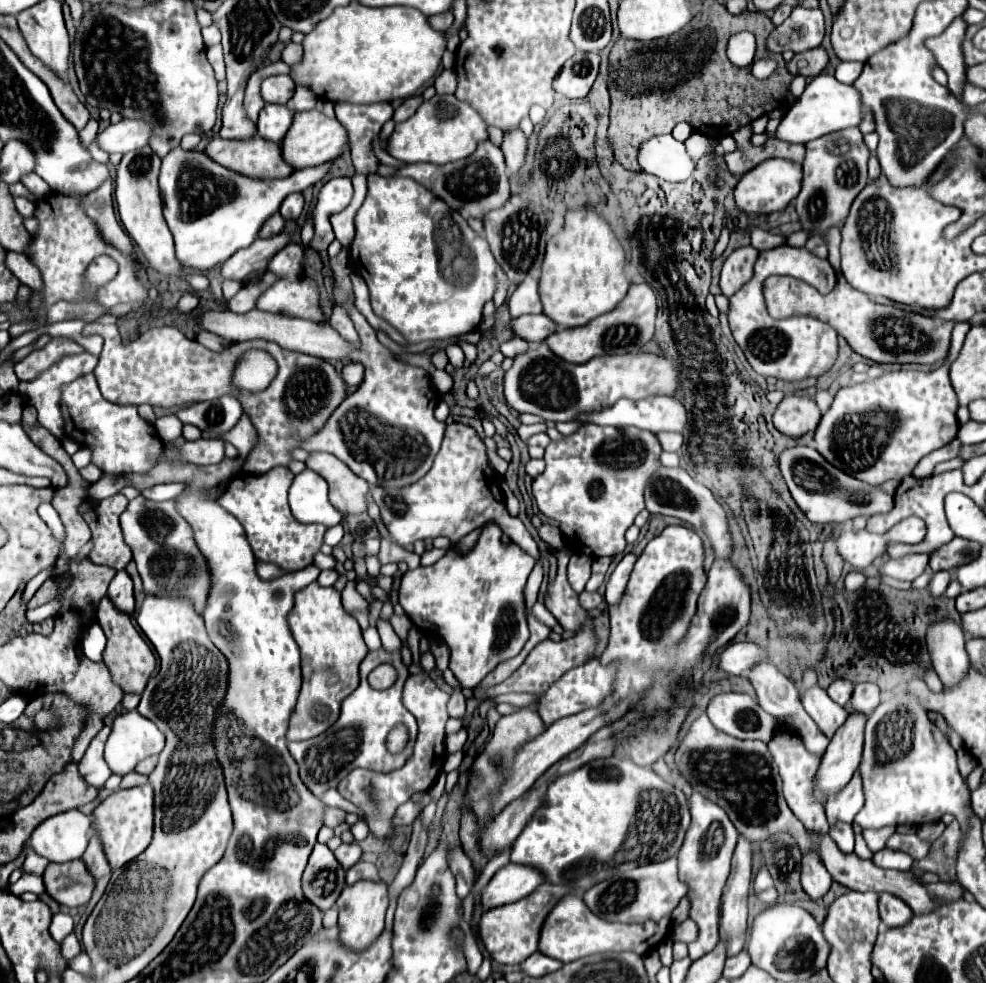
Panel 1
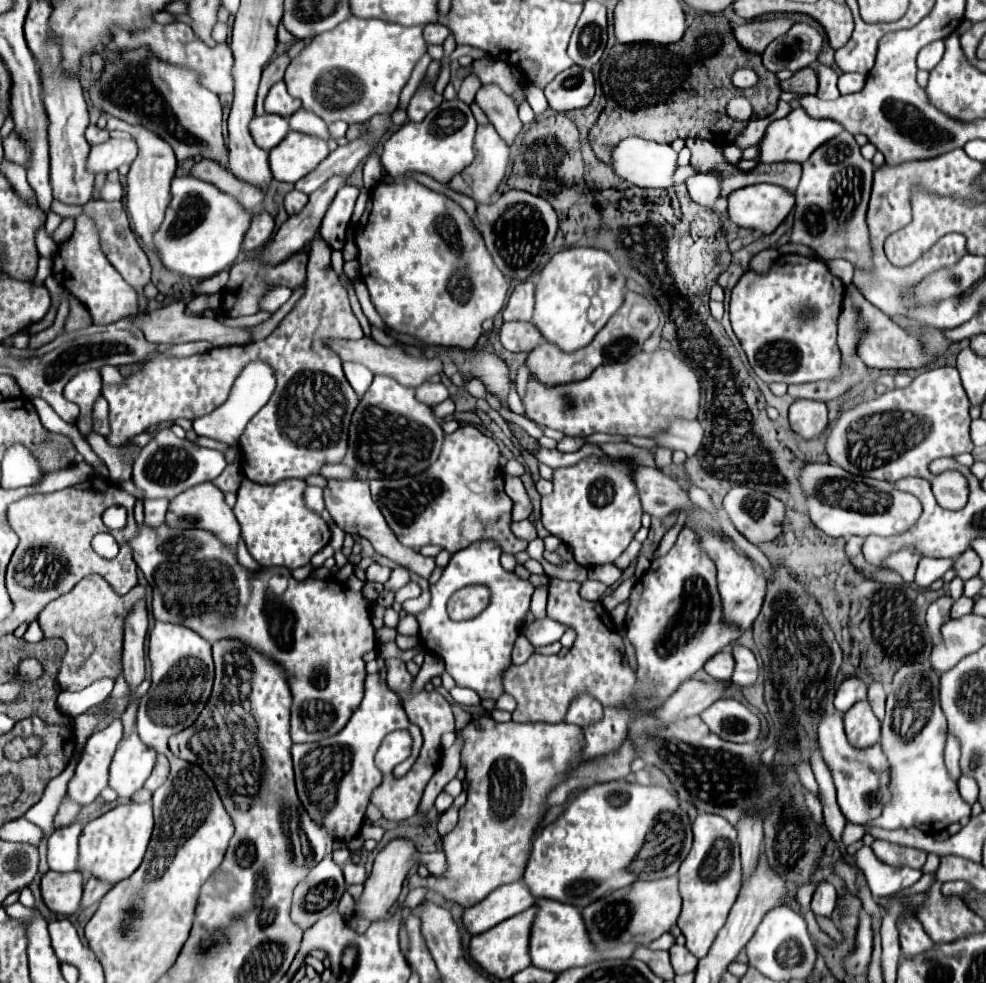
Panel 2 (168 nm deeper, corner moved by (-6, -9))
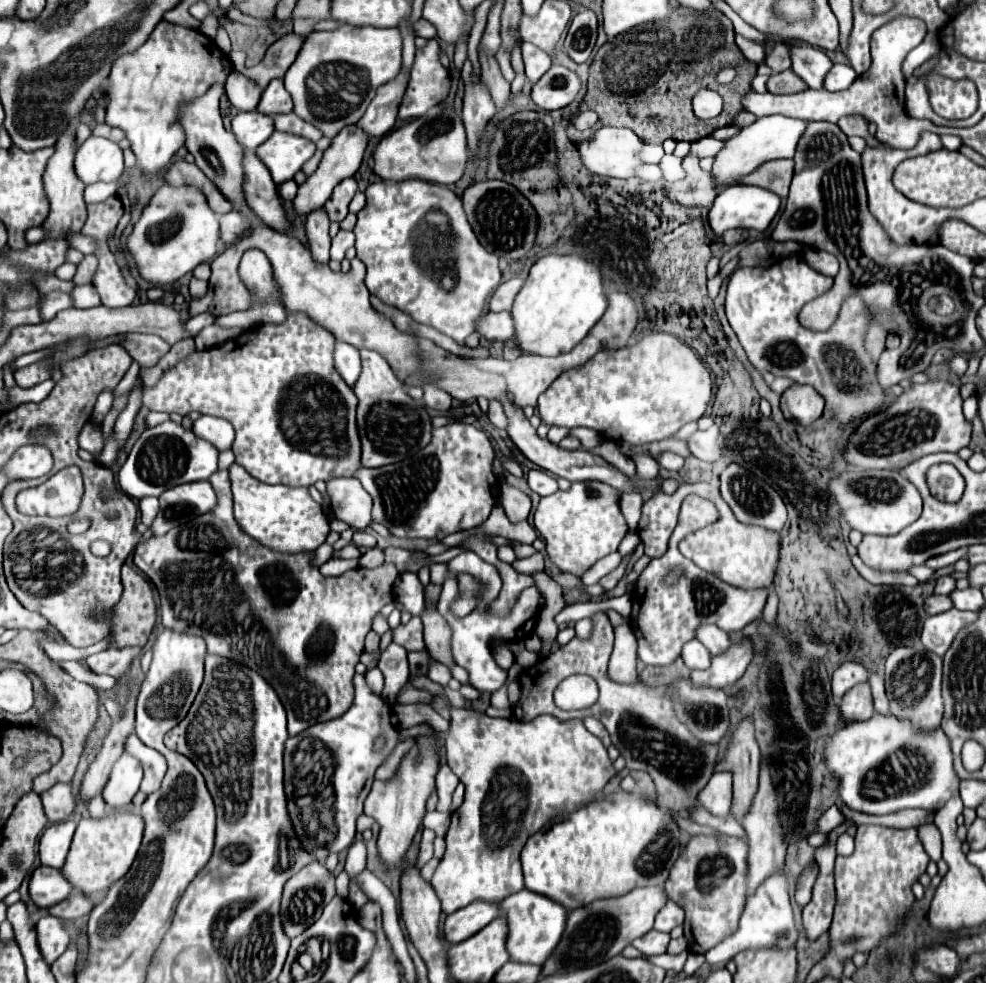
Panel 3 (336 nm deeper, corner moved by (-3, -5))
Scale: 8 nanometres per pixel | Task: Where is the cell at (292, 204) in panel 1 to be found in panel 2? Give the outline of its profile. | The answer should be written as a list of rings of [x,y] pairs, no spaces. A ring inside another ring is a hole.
[[[295,189],[287,193],[287,197],[285,197],[285,211],[287,211],[289,215],[299,213],[305,205],[307,205],[307,195],[305,195],[305,193],[299,193],[299,191],[295,191]]]

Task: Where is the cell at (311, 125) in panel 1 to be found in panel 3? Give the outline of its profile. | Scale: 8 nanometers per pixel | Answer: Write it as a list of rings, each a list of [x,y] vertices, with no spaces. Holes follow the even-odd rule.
[[[274,131],[270,139],[256,149],[256,155],[268,167],[274,183],[284,183],[302,169],[302,165],[314,155],[314,151],[316,145],[312,141]]]

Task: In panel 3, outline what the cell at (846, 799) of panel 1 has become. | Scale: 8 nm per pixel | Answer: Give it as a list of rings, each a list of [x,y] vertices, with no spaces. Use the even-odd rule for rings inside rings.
[[[874,713],[868,721],[838,727],[838,731],[826,741],[826,763],[832,775],[840,779],[840,799],[850,809],[870,815],[888,815],[910,807],[938,811],[956,795],[960,783],[954,771],[950,739],[942,731],[942,727],[936,727],[932,731],[918,731],[908,719],[898,719],[894,715]]]

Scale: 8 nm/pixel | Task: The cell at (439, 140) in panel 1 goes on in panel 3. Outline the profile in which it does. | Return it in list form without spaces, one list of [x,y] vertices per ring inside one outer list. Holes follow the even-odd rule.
[[[448,107],[428,113],[414,121],[406,121],[402,127],[392,129],[386,137],[380,139],[372,159],[372,171],[382,179],[422,179],[440,185],[452,185],[462,177],[468,161],[466,131],[462,125],[462,117],[454,107]]]

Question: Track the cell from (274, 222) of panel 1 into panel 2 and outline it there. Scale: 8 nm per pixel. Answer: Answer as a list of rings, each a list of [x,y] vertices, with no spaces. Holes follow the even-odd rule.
[[[261,209],[253,217],[253,223],[249,227],[249,235],[245,235],[245,251],[255,251],[255,249],[263,247],[271,239],[273,227],[275,227],[273,217]]]

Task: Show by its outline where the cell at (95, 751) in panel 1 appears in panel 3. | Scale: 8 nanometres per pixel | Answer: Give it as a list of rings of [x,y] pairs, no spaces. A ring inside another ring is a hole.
[[[58,783],[58,785],[50,787],[48,791],[40,793],[40,799],[42,799],[48,823],[66,821],[68,815],[74,811],[74,805],[76,805],[70,783]]]

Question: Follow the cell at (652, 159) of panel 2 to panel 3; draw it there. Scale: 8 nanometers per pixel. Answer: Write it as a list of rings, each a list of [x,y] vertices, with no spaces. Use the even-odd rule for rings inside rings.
[[[600,127],[592,137],[578,143],[576,149],[582,165],[590,173],[628,179],[634,173],[634,165],[640,165],[634,157],[640,145],[640,137],[630,129]]]

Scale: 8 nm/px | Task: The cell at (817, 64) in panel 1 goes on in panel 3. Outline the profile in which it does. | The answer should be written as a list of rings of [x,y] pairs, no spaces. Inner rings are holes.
[[[790,69],[784,73],[774,73],[770,75],[768,83],[766,83],[768,93],[774,95],[790,95],[790,93],[800,93],[806,91],[808,85],[802,83],[802,79],[798,79],[798,75],[794,75]]]

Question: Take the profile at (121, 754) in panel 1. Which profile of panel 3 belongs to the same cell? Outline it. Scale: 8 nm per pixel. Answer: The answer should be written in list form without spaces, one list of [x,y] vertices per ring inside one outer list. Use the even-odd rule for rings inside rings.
[[[124,753],[116,761],[116,765],[110,773],[110,779],[102,791],[106,805],[110,805],[114,809],[128,805],[132,801],[132,797],[136,795],[140,781],[142,781],[142,765],[138,763],[138,759]]]

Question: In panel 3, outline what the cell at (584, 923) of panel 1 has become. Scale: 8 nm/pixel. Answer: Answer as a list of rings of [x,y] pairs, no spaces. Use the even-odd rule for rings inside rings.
[[[522,889],[506,897],[498,905],[498,911],[506,919],[506,925],[508,925],[506,951],[510,955],[510,961],[534,963],[534,965],[542,965],[544,959],[550,957],[550,951],[554,951],[554,943],[558,943],[558,939],[562,937],[566,915],[568,915],[568,911],[562,905],[528,889]]]

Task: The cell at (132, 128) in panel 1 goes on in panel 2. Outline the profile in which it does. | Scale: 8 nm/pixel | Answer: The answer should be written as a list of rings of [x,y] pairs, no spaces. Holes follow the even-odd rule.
[[[109,139],[105,143],[93,145],[89,153],[89,171],[115,171],[121,165],[131,165],[137,157],[137,141],[135,139]]]

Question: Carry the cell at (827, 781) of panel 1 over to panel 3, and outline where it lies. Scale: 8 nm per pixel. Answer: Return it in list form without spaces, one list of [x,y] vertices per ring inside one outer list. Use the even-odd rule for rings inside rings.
[[[868,681],[854,685],[844,697],[842,697],[842,715],[848,721],[866,721],[874,715],[874,705],[872,705],[872,693]]]

